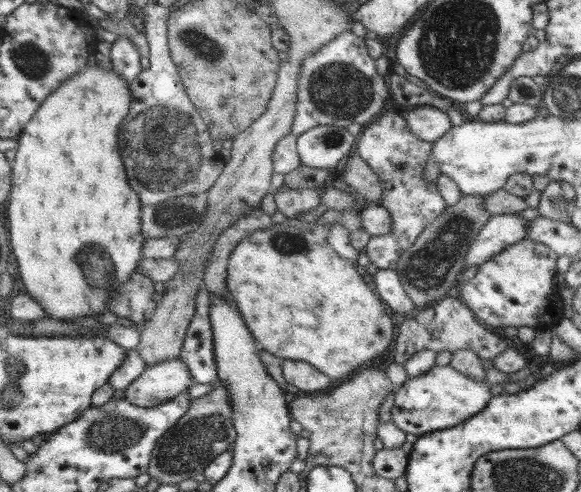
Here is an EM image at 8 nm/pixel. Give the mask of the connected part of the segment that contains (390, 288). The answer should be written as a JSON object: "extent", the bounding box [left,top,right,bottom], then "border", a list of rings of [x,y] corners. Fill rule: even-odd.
{"extent":[375,269,417,316],"border":[[[379,269],[375,275],[375,289],[377,295],[389,309],[404,316],[413,314],[417,308],[403,289],[399,275],[392,269]]]}

